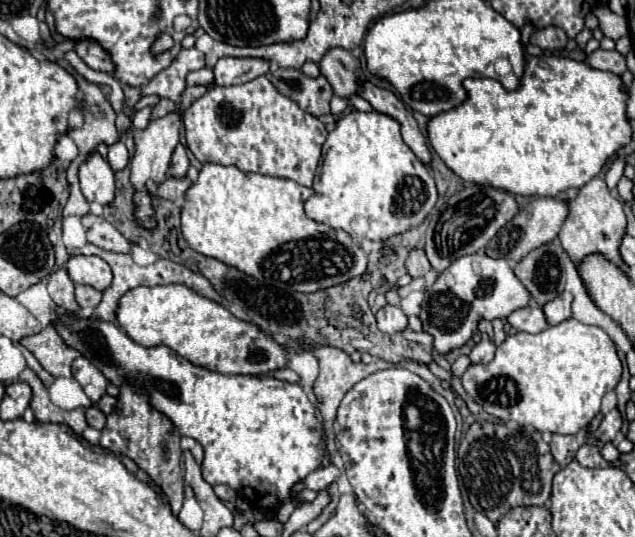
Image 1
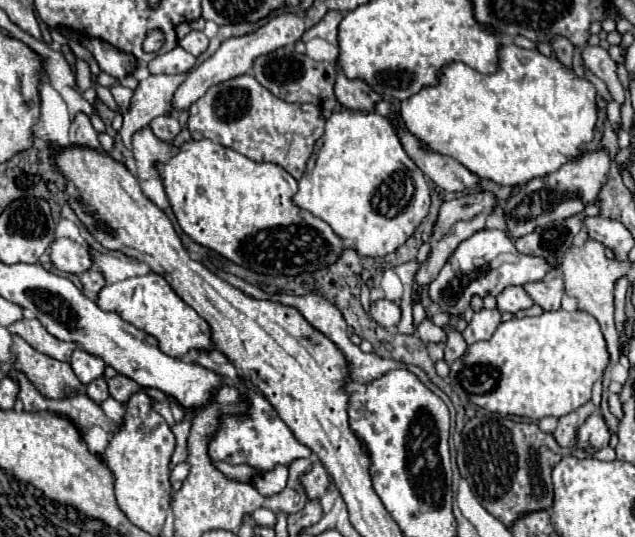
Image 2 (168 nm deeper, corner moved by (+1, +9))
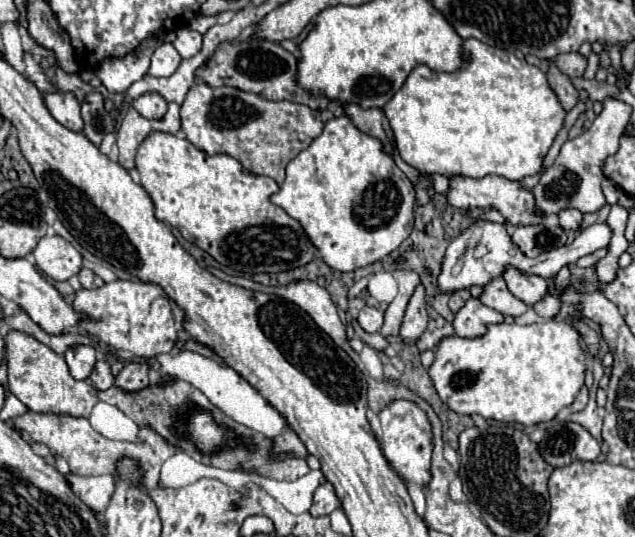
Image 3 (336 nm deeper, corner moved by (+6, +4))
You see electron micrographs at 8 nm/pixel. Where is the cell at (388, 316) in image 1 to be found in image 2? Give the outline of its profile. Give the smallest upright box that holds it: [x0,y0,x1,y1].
[370,300,402,328]

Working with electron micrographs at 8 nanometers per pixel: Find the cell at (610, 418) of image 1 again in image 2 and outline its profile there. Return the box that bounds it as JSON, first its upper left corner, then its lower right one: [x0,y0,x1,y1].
[578,412,610,450]

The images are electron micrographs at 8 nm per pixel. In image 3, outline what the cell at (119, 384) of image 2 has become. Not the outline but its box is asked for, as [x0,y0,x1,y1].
[115,363,149,391]

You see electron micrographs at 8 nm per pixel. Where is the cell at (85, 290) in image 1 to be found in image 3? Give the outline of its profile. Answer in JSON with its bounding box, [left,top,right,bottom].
[79,267,105,289]

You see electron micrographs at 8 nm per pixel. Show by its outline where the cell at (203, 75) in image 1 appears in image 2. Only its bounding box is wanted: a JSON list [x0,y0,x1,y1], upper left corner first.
[148,46,196,74]

